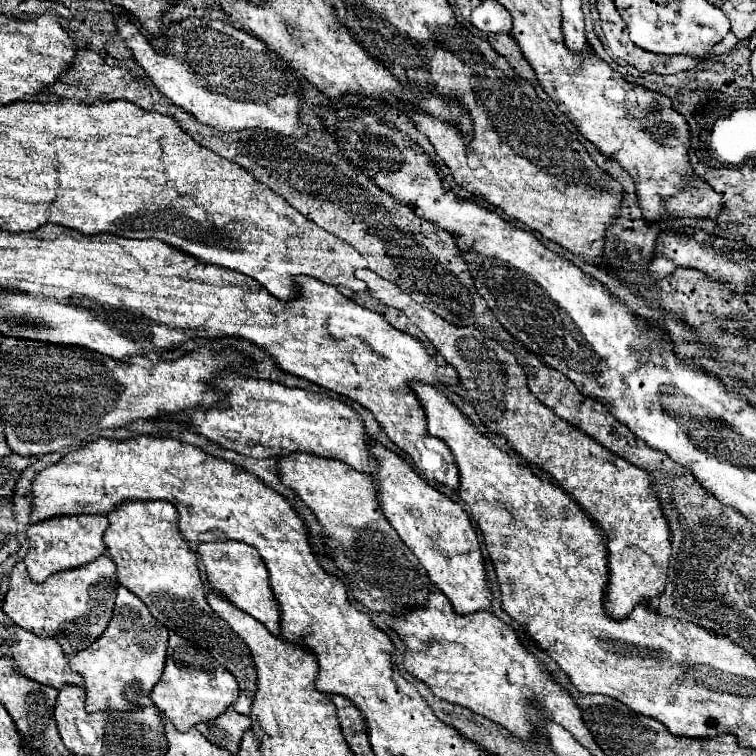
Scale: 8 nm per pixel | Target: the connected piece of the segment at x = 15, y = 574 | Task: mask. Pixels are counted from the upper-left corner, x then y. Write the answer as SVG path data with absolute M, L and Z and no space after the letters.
M101 555L85 567L61 571L49 577L45 583L29 581L25 563L19 561L11 571L9 589L3 599L3 611L25 631L31 631L39 637L53 637L69 657L79 653L79 649L87 649L107 629L113 617L117 587L115 563L107 555Z

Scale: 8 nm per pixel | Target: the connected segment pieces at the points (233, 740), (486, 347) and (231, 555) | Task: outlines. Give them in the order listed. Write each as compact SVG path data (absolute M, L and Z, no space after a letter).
M227 709L227 713L223 713L221 717L209 721L209 723L195 725L195 727L197 727L197 729L205 735L205 739L209 739L213 745L223 747L223 749L227 749L227 751L231 751L231 753L235 755L235 753L239 751L243 733L251 727L251 721L249 721L249 717L239 715L239 713L233 711L233 709Z
M357 269L355 277L367 283L367 291L381 305L403 311L419 327L445 361L457 371L461 387L471 397L479 419L489 433L507 439L509 447L523 461L545 471L551 481L569 493L575 503L599 525L607 537L607 595L603 609L613 619L625 619L635 605L657 597L665 589L667 563L671 555L669 527L661 513L657 495L651 491L651 475L627 463L615 453L603 449L583 431L559 419L553 411L537 401L527 389L527 377L515 355L497 341L487 339L475 327L455 327L417 305L397 285L385 281L371 269Z
M217 541L217 543L201 543L197 545L195 551L205 569L209 587L217 591L221 597L229 599L229 603L233 603L237 609L255 617L275 637L279 637L279 607L269 587L269 573L257 549L249 547L247 543L237 543L237 541Z

